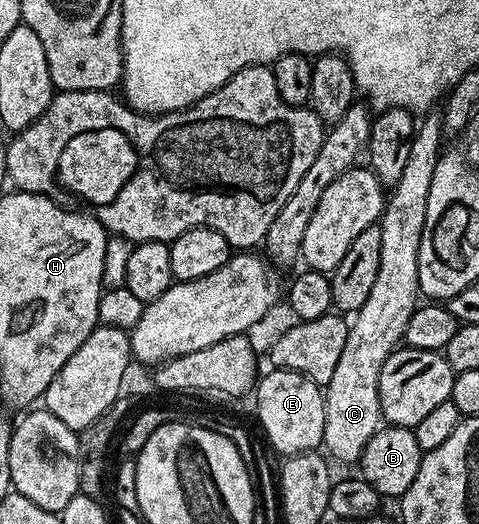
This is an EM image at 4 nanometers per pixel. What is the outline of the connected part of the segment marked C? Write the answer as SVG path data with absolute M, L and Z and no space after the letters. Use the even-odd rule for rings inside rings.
M428 114L419 121L416 137L410 146L410 159L402 170L402 178L391 185L386 196L384 213L378 221L382 230L382 258L378 260L378 278L374 278L374 287L370 289L370 298L362 302L362 306L351 317L346 334L346 346L342 349L342 359L334 369L334 378L323 389L326 406L326 430L323 447L328 448L327 455L333 461L341 460L344 464L355 465L360 455L366 450L366 442L370 442L373 434L380 431L382 417L380 399L378 398L378 378L382 374L382 366L386 358L396 351L403 341L406 322L416 312L421 299L418 286L418 246L422 242L422 226L426 226L426 198L430 198L430 181L434 178L434 166L438 166L442 143L445 139L444 125L439 115Z

